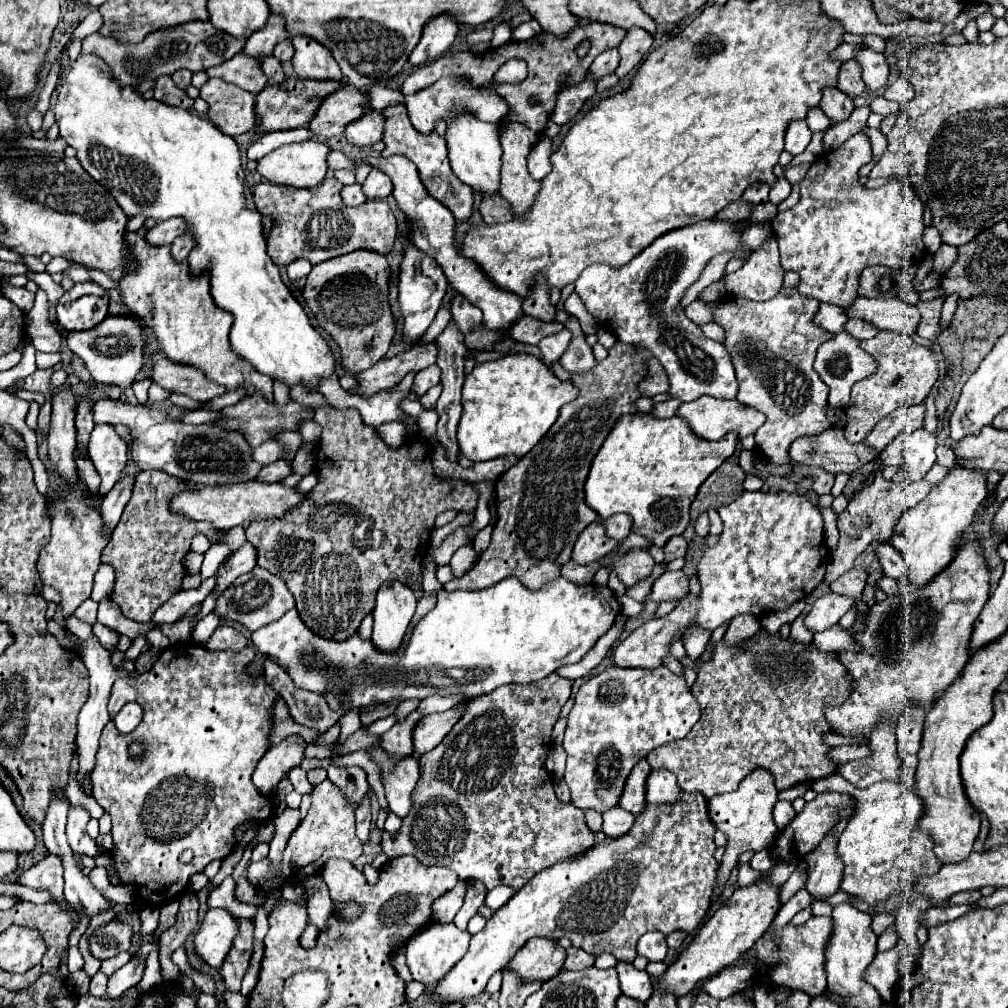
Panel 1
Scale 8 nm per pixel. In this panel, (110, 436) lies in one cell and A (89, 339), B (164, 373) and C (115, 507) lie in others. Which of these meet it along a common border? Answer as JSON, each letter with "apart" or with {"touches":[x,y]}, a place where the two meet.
{"A":"apart","B":"apart","C":{"touches":[113,486]}}

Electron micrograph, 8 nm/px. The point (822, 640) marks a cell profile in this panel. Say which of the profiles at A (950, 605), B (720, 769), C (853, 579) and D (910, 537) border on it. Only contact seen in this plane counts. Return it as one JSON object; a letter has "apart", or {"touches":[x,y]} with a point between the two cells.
{"A":{"touches":[857,645]},"B":{"touches":[823,650]},"C":"apart","D":"apart"}

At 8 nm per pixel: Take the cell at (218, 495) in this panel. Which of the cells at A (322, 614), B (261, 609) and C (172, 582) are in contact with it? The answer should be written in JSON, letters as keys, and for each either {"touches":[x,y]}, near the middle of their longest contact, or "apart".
{"A":{"touches":[283,516]},"B":"apart","C":{"touches":[188,517]}}

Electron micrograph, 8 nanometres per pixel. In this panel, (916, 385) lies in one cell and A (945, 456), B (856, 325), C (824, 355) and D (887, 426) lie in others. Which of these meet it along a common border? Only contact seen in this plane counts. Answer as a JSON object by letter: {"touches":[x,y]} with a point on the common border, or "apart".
{"A":"apart","B":{"touches":[870,338]},"C":{"touches":[863,378]},"D":{"touches":[889,414]}}

